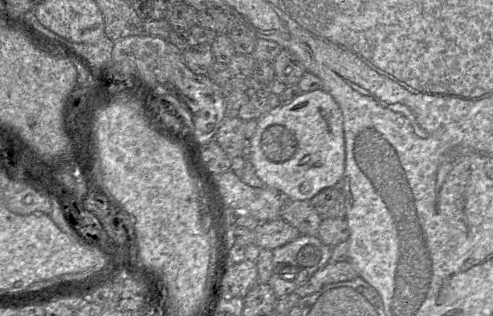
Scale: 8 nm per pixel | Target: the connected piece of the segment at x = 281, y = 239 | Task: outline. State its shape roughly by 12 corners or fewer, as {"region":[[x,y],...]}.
{"region":[[280,217],[253,230],[261,249],[273,250],[300,232]]}

